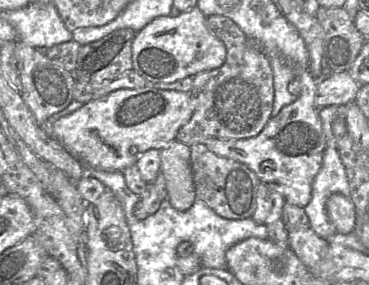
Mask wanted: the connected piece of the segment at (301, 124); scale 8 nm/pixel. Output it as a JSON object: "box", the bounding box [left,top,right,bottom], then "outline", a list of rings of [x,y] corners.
{"box":[204,61,329,207],"outline":[[[291,61],[291,71],[298,80],[301,92],[296,101],[285,106],[277,116],[271,117],[263,130],[255,137],[239,140],[208,138],[204,145],[214,154],[238,161],[251,169],[258,179],[269,188],[280,193],[286,202],[305,207],[312,198],[312,183],[319,172],[326,139],[315,107],[317,84],[329,75],[314,78],[308,69]]]}

